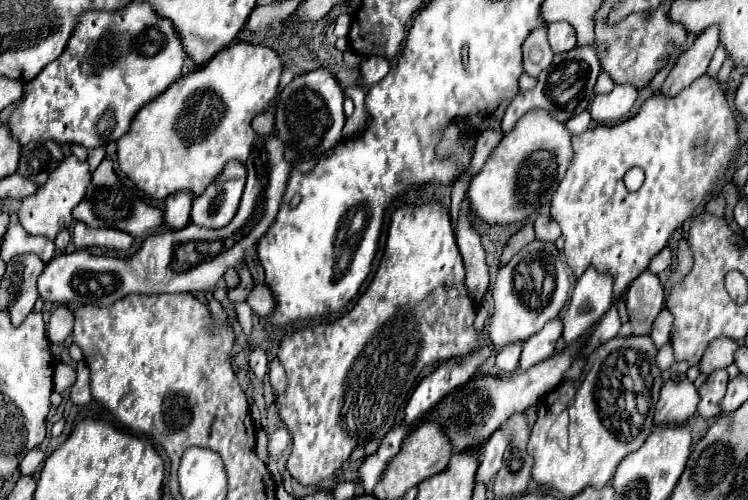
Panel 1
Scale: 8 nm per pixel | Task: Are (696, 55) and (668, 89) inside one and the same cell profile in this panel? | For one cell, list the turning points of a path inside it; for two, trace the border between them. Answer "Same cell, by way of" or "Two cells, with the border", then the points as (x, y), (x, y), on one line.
Same cell, by way of (666, 87)

